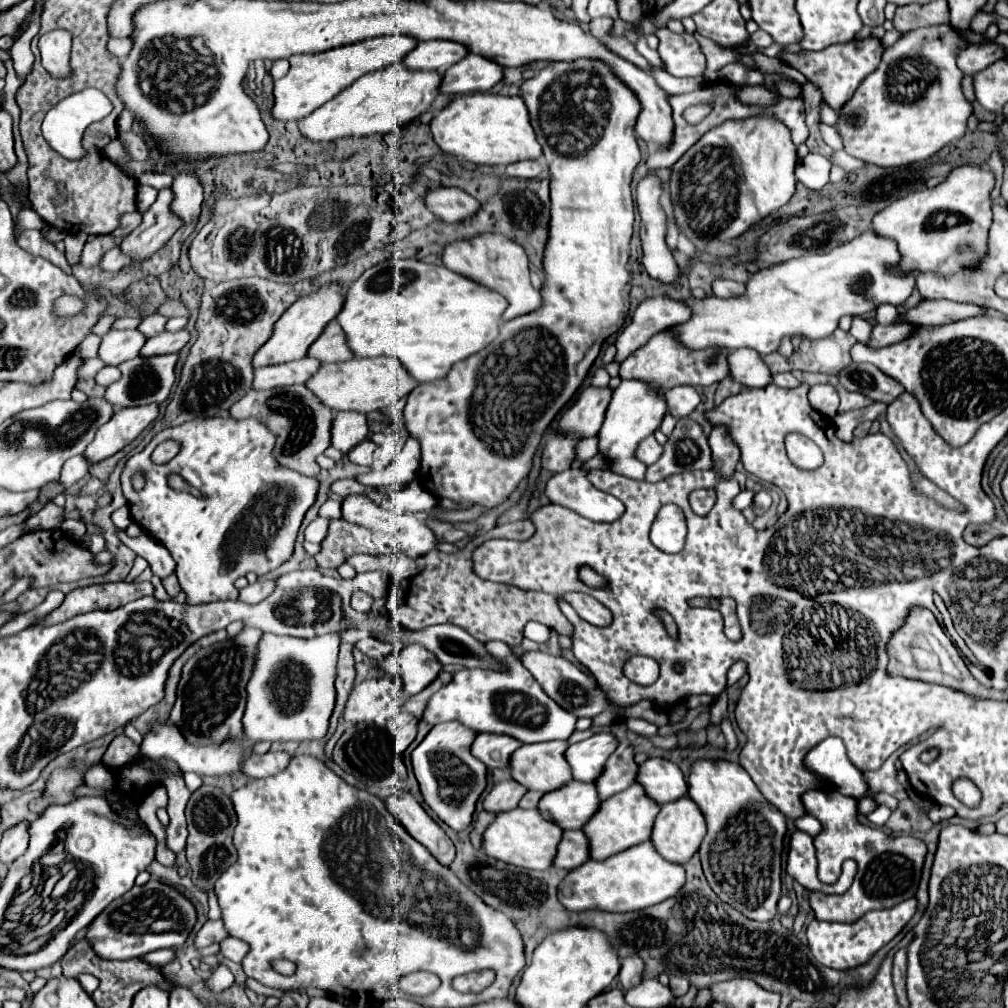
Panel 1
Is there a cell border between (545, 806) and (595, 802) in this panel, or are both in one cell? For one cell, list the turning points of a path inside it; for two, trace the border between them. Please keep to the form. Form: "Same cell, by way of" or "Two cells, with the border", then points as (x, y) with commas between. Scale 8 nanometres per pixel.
Same cell, by way of (570, 803)

